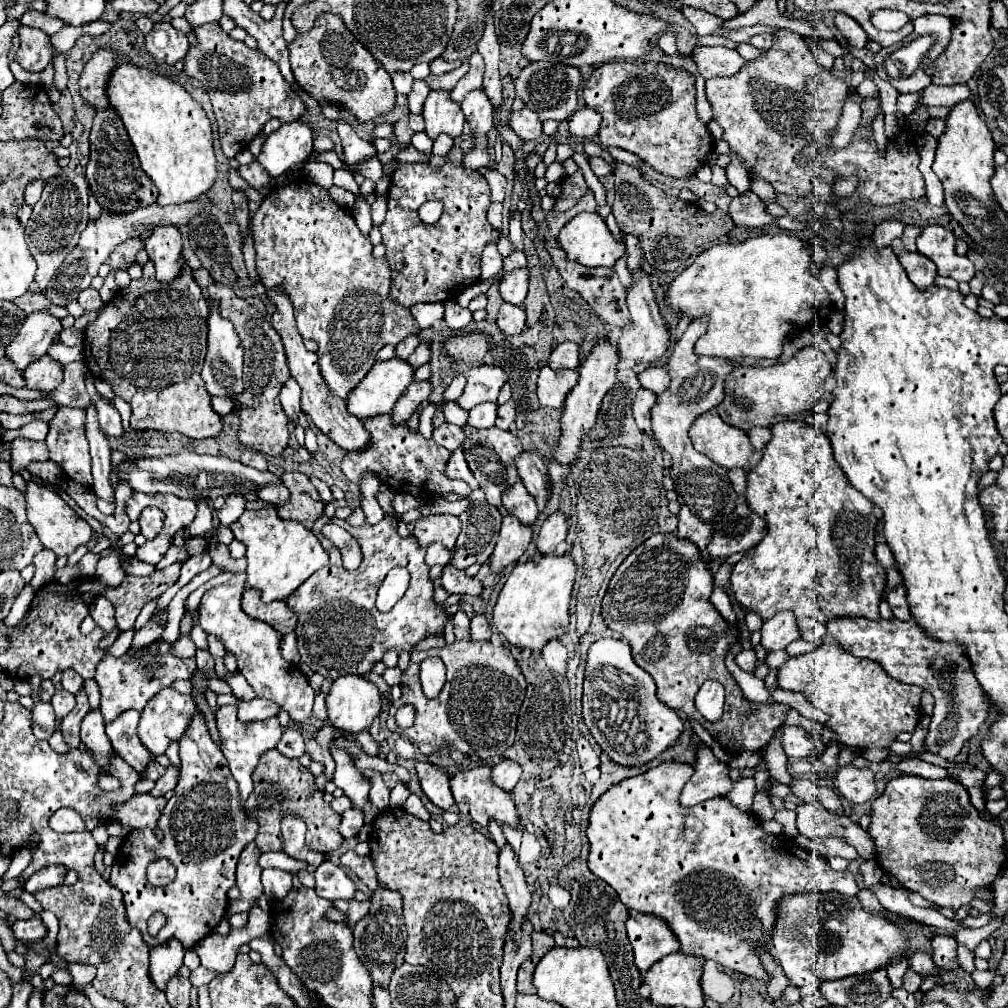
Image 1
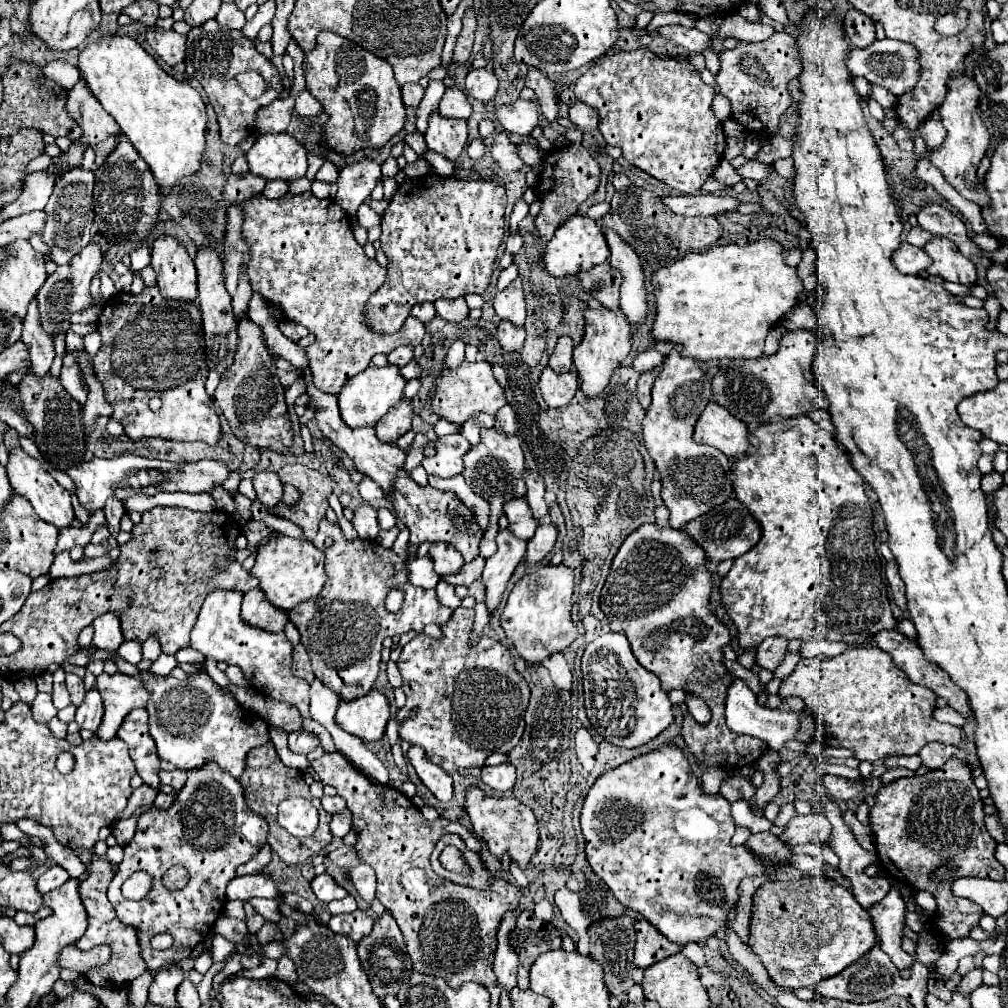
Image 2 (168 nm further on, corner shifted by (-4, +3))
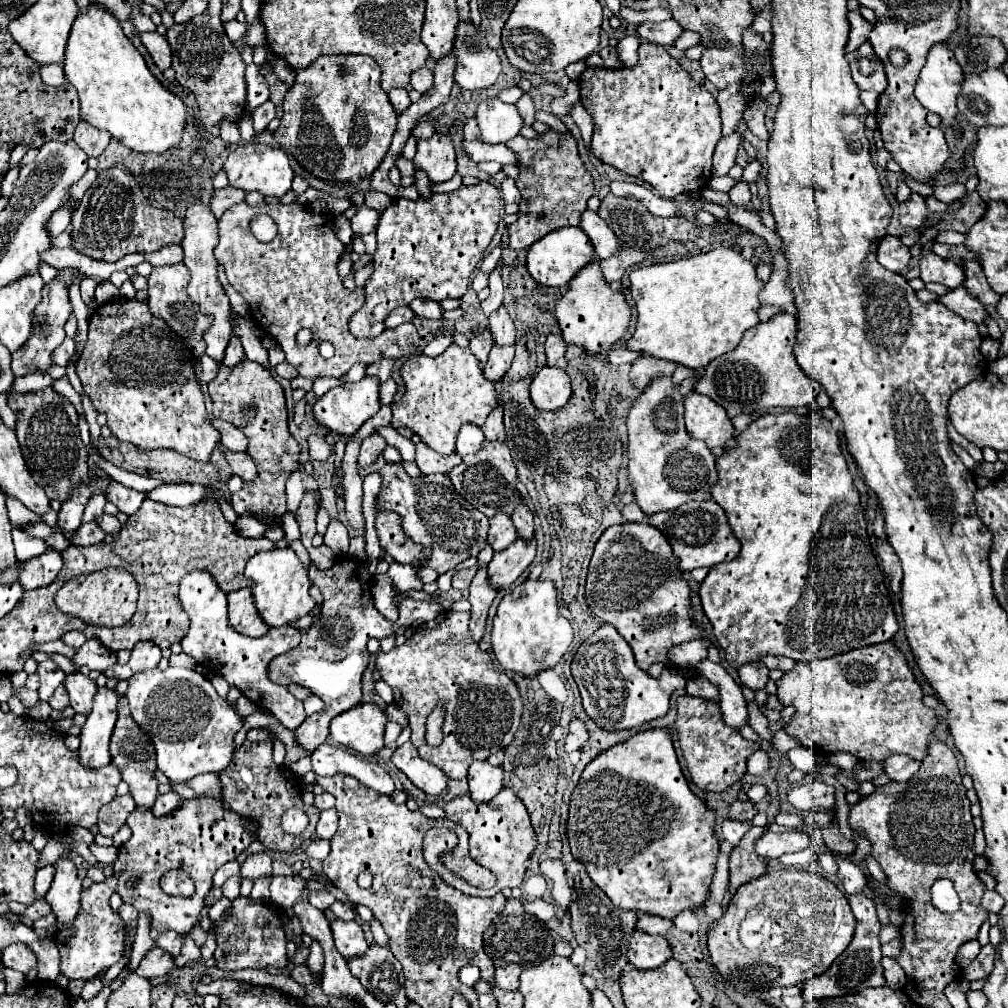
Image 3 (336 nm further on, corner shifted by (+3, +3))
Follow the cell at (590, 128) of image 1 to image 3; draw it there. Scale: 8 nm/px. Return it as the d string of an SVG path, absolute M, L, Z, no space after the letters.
M571 81L565 95L561 99L553 99L551 103L551 111L553 115L557 117L565 117L571 113L571 109L579 103L579 87L577 87L577 81Z

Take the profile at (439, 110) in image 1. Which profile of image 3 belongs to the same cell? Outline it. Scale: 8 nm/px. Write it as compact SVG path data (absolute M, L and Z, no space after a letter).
M435 133L429 139L417 141L417 155L413 159L415 167L423 169L431 181L441 183L455 175L457 163L455 163L455 147L451 141L451 135L447 133Z

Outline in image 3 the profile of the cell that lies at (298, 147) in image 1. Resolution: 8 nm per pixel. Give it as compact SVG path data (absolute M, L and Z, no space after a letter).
M243 143L227 157L223 169L227 171L229 185L243 191L261 191L263 195L283 197L293 183L295 171L289 165L289 157L281 147L271 147L265 143Z

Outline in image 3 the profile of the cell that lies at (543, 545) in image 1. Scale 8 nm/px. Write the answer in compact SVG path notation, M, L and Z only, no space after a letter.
M533 537L531 541L517 539L511 543L507 549L497 551L489 563L489 577L493 587L505 589L513 585L519 575L531 565L537 553L537 539Z

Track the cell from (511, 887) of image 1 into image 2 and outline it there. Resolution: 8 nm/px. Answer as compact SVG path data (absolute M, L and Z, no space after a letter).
M518 911L506 913L506 917L504 917L504 921L500 923L500 929L498 929L498 949L496 949L496 955L494 955L494 973L496 973L498 985L504 991L510 991L512 987L516 987L518 953L508 943L508 933L514 929L516 915L518 915Z

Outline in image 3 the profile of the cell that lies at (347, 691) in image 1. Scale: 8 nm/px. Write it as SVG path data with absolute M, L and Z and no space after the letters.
M359 703L351 711L339 713L331 721L329 733L339 745L371 755L383 747L385 725L387 717L375 703Z

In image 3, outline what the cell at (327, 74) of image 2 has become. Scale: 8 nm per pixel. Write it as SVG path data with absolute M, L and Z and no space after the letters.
M321 55L311 67L297 71L295 85L283 101L283 117L275 131L275 141L313 175L329 181L359 183L361 177L371 175L383 161L395 135L395 123L397 113L381 87L381 69L375 59L365 55Z

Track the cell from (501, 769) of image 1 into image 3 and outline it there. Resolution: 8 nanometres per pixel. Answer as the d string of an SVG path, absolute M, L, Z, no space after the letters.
M475 761L469 767L469 793L479 803L491 801L503 787L503 769L487 761Z

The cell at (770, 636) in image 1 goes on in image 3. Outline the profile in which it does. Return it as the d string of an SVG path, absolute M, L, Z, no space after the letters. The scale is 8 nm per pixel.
M755 661L755 663L745 663L739 667L739 679L751 687L753 691L755 689L763 689L767 679L769 679L769 669L761 663L761 661Z

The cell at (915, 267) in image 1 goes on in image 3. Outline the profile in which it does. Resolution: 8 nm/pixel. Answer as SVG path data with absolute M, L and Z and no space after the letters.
M885 235L881 239L881 243L877 245L877 261L895 273L903 273L909 267L911 261L911 253L909 249L899 241L899 237L893 235Z

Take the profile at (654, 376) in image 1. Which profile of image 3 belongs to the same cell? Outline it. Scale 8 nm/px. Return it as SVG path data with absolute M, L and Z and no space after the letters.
M613 349L613 351L609 353L609 361L611 361L613 365L635 363L639 357L641 357L641 353L635 353L635 351L629 351L629 349Z

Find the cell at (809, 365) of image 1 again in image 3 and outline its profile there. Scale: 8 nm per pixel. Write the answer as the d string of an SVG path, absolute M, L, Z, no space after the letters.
M779 313L765 323L759 323L745 331L741 343L735 351L717 357L705 367L703 377L695 385L695 391L709 395L719 403L727 415L733 419L739 413L767 413L775 407L795 409L807 407L815 401L821 385L809 379L799 367L793 355L793 345L797 343L797 317L789 313Z

